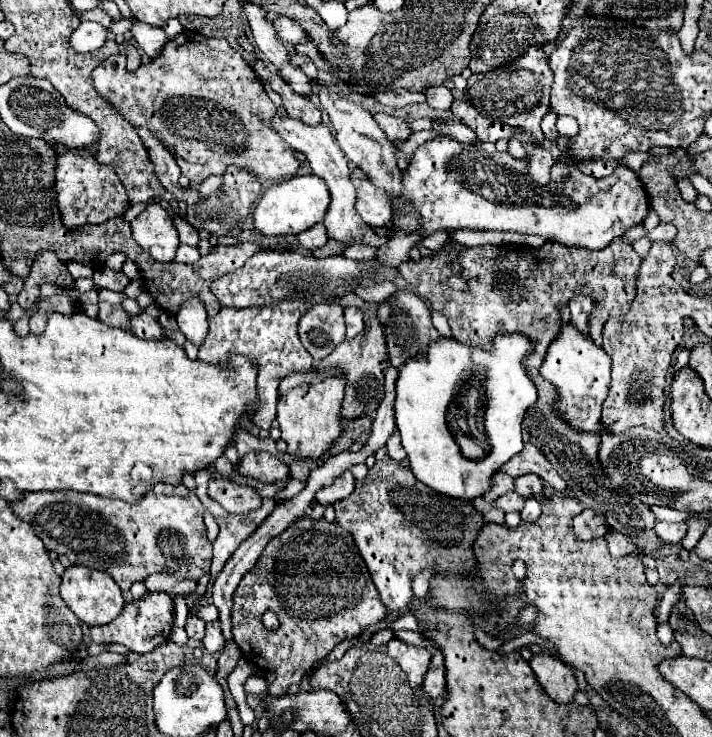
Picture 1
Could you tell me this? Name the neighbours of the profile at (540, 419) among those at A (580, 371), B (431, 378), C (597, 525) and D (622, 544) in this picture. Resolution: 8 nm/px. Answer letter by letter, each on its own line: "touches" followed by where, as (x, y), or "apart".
A: touches (557, 409)
B: touches (529, 405)
C: touches (601, 514)
D: touches (628, 537)

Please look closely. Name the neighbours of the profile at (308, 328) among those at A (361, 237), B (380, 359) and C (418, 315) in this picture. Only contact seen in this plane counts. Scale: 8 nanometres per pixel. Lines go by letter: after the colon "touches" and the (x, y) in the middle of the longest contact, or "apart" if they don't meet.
A: apart
B: touches (332, 351)
C: apart

